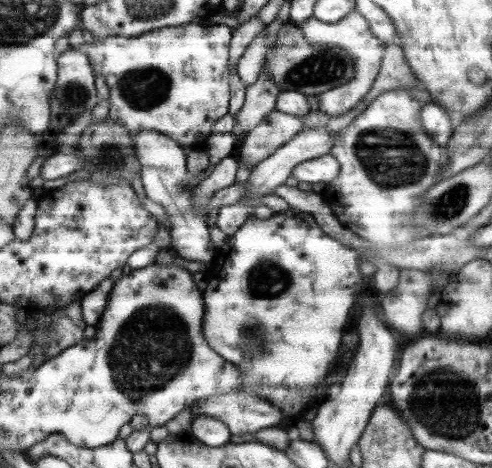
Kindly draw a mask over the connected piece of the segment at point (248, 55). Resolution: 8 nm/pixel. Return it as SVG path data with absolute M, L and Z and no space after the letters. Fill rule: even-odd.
M264 28L262 34L258 34L254 41L250 42L238 61L236 74L241 75L242 80L248 85L256 82L265 64L265 56L269 50L269 39L266 36L268 29Z

